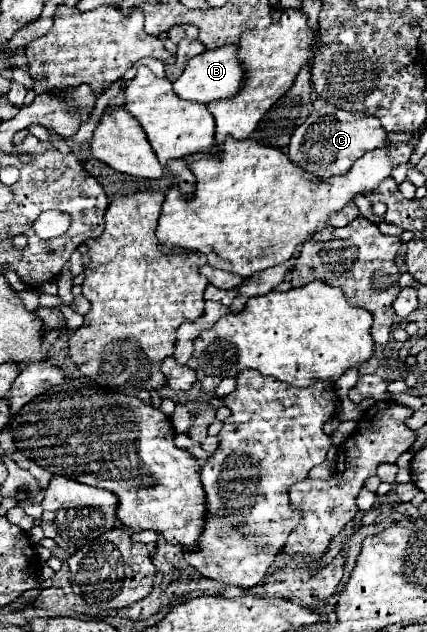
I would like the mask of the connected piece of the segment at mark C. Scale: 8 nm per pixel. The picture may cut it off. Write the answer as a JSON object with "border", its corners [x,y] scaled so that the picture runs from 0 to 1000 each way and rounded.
{"border":[[[745,153],[731,160],[731,179],[721,188],[693,201],[679,229],[674,229],[674,248],[712,264],[712,271],[735,274],[740,280],[778,280],[778,277],[806,277],[820,271],[824,258],[848,248],[857,239],[899,236],[923,229],[909,223],[909,210],[890,198],[890,188],[876,182],[838,179],[838,176],[806,176],[787,166],[768,163],[763,157]]]}

